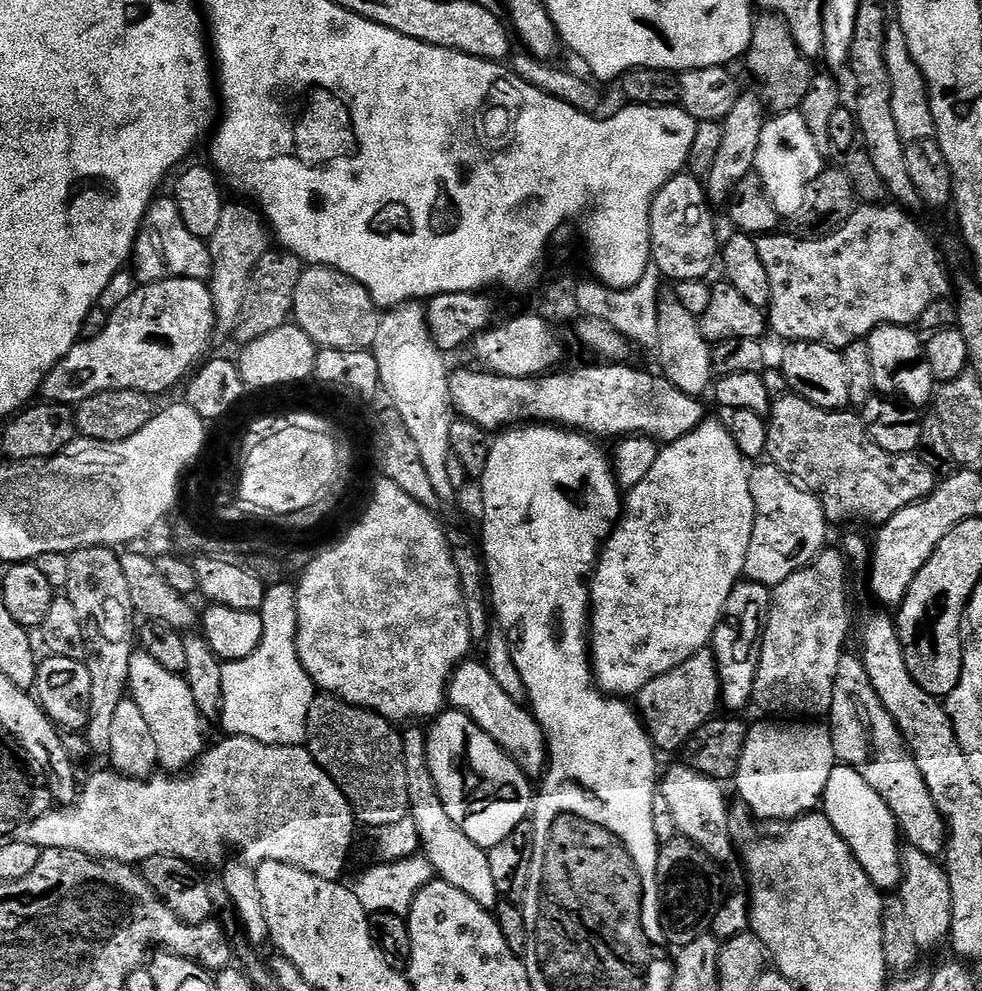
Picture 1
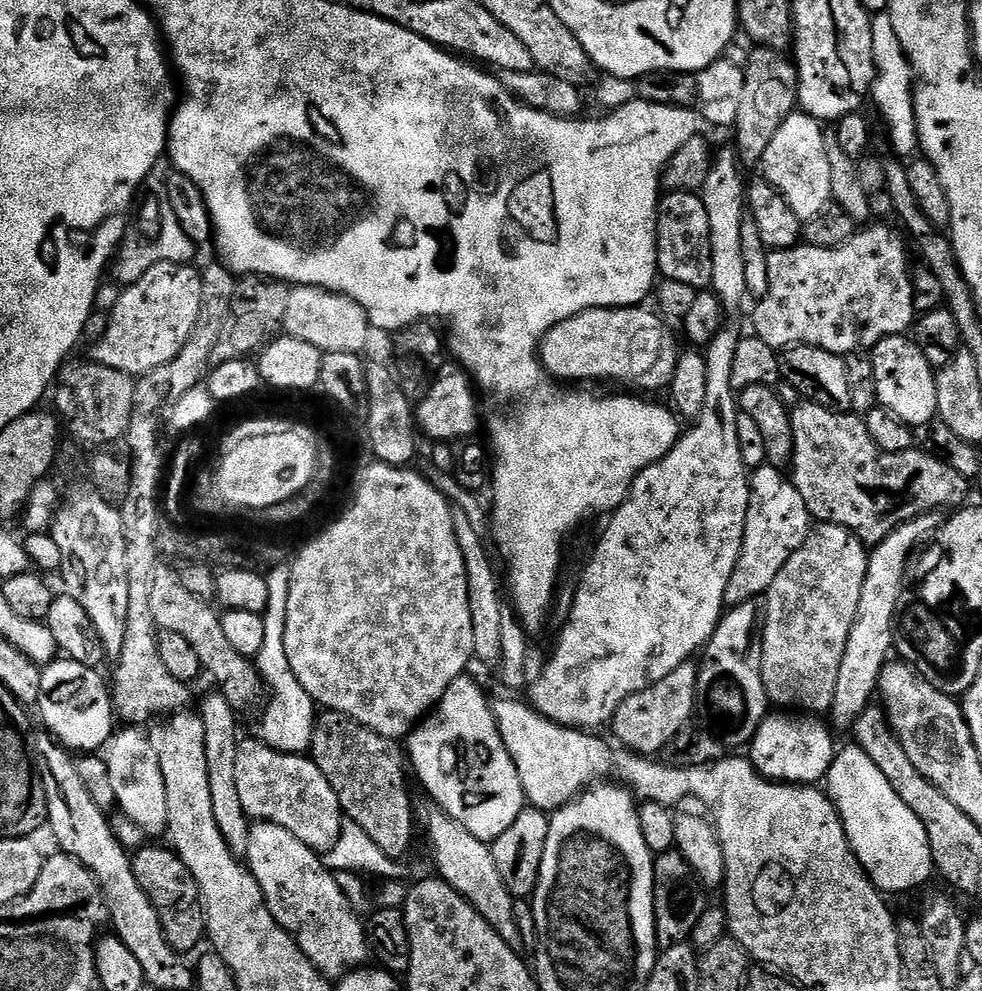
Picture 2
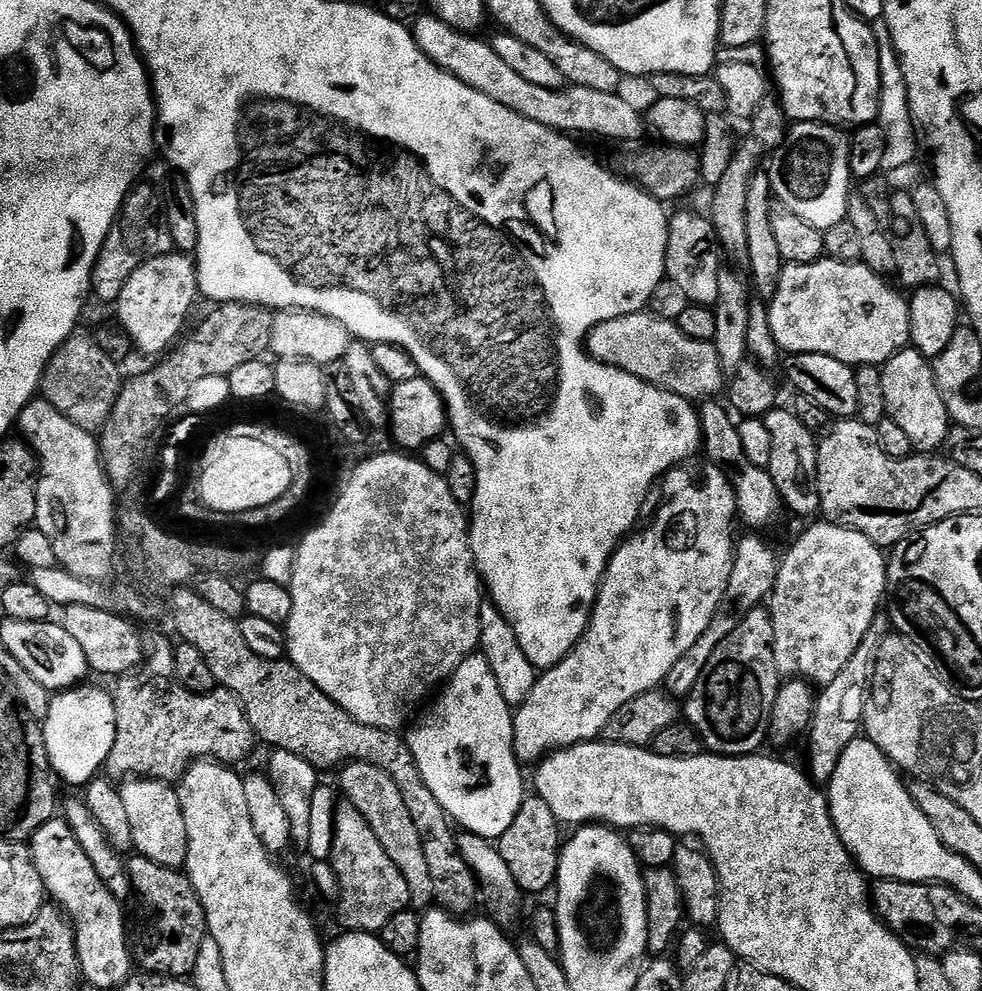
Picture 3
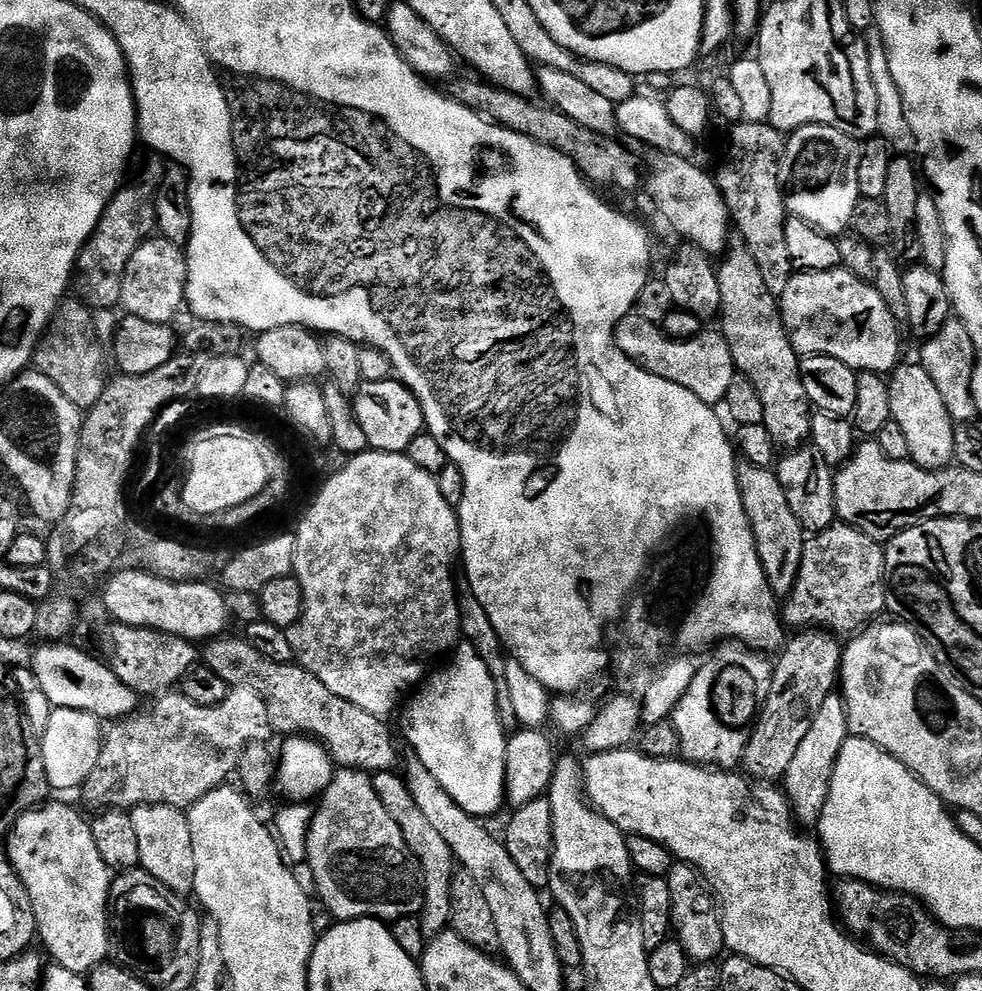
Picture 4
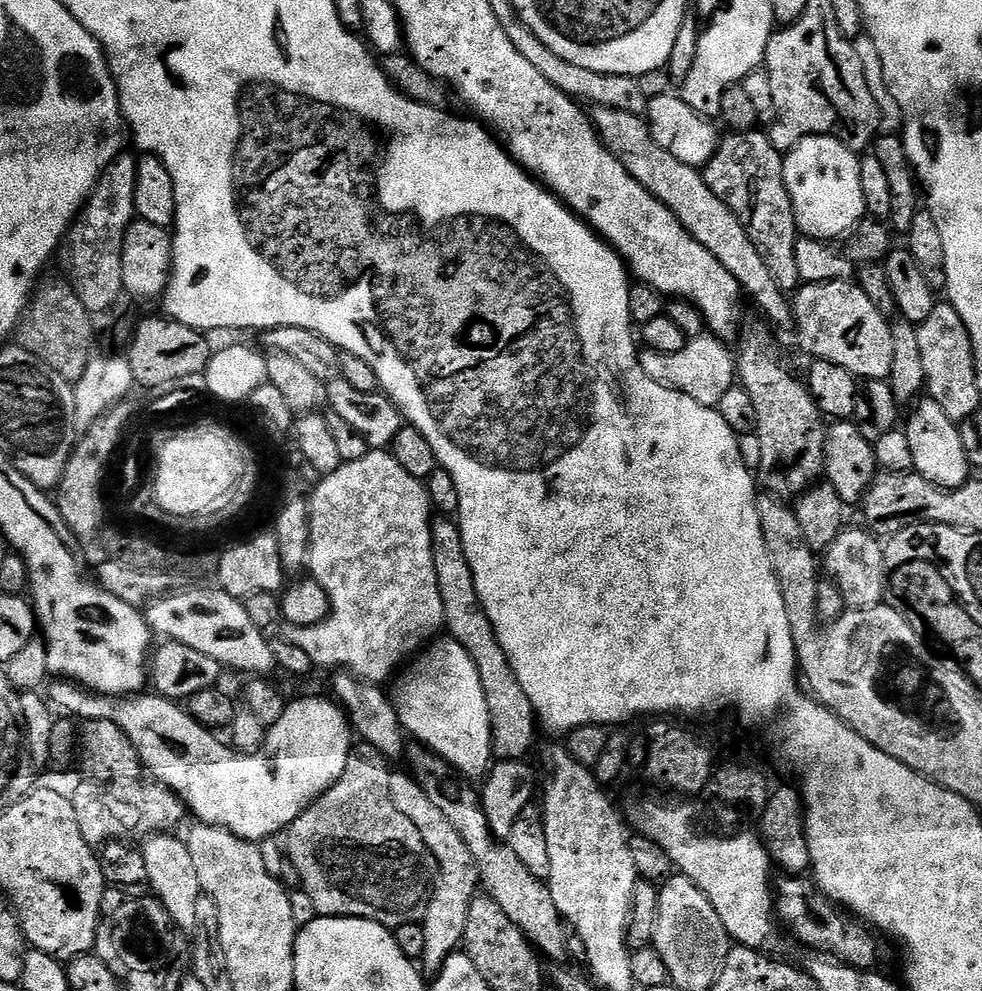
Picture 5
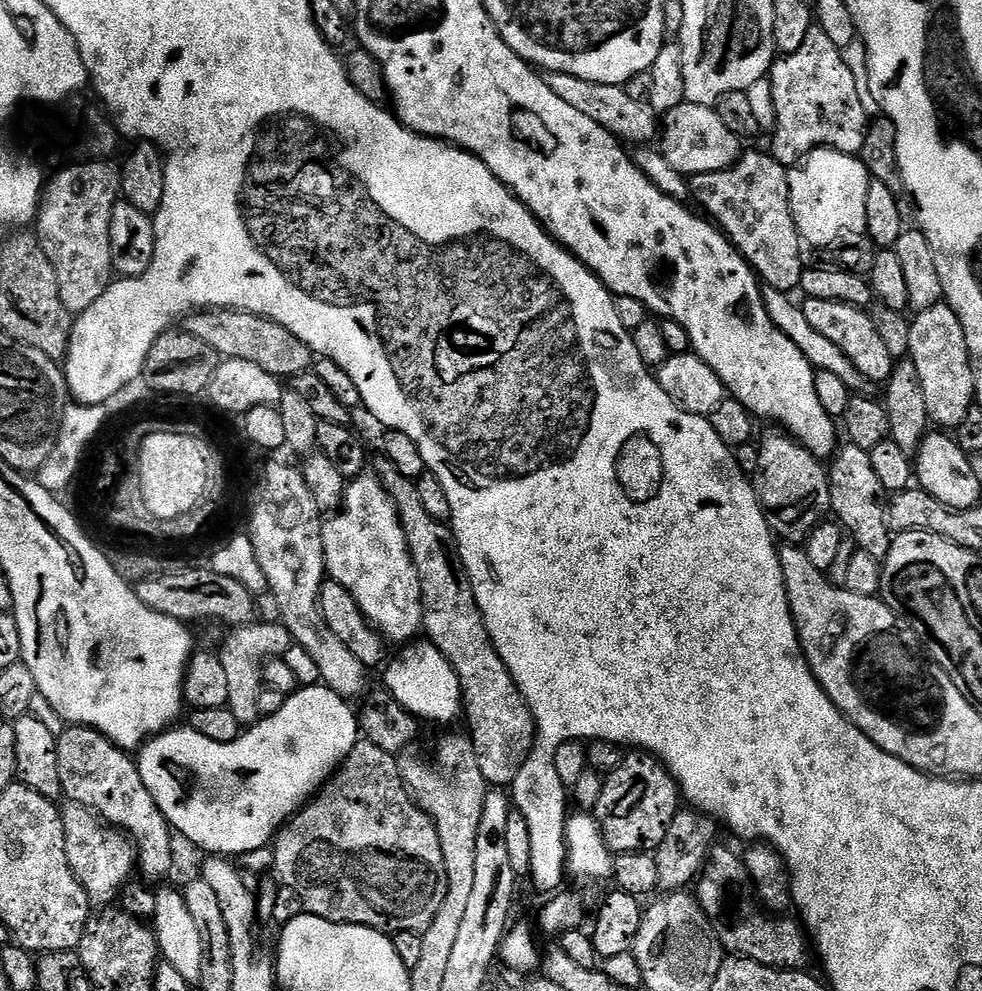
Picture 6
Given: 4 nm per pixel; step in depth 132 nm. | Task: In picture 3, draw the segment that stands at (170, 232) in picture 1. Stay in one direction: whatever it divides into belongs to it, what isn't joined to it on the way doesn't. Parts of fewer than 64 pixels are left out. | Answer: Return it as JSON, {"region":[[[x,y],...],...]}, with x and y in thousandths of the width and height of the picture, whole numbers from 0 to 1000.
{"region":[[[135,189],[126,201],[122,215],[118,217],[112,236],[108,236],[108,244],[104,244],[104,252],[94,273],[93,298],[99,304],[116,305],[124,297],[124,289],[132,285],[132,276],[136,276],[141,268],[145,268],[153,260],[168,258],[173,253],[176,253],[175,241],[171,226],[167,223],[165,202],[160,191],[158,194],[155,190]]]}

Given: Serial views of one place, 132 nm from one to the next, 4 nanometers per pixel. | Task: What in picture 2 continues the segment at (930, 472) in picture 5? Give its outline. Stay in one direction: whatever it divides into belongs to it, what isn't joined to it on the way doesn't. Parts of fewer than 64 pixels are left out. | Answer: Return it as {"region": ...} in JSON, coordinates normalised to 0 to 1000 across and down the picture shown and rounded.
{"region":[[[925,337],[907,339],[894,345],[886,358],[890,365],[893,409],[919,422],[919,426],[923,426],[930,434],[944,433],[955,420],[954,372],[943,365],[943,357],[939,357],[932,342]]]}

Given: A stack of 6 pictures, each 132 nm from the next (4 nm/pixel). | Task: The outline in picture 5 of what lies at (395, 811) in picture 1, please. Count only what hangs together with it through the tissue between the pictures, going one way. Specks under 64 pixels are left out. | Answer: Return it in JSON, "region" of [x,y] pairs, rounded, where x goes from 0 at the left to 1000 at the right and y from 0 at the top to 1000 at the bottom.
{"region":[[[400,778],[395,784],[395,800],[403,816],[422,831],[430,846],[435,863],[442,869],[443,879],[444,876],[448,879],[445,884],[443,881],[440,906],[436,910],[436,917],[430,929],[432,933],[430,977],[433,982],[443,983],[450,979],[454,967],[469,956],[475,926],[481,908],[487,902],[489,881],[485,874],[485,866],[479,862],[466,838],[462,838],[462,834],[458,834],[454,825],[450,825],[450,817],[446,817],[446,813],[442,813],[442,809],[434,805],[434,801],[419,782],[411,780],[410,783],[409,780]]]}

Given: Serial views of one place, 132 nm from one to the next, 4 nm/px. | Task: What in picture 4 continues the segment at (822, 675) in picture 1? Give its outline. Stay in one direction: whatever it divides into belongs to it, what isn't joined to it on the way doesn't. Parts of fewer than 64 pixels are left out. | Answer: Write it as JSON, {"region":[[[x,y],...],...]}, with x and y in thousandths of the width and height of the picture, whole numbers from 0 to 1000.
{"region":[[[852,527],[841,536],[830,538],[820,548],[809,595],[796,609],[796,626],[803,635],[818,636],[830,632],[848,640],[872,640],[887,631],[895,623],[892,621],[900,617],[900,553],[897,546],[888,545],[881,537]]]}

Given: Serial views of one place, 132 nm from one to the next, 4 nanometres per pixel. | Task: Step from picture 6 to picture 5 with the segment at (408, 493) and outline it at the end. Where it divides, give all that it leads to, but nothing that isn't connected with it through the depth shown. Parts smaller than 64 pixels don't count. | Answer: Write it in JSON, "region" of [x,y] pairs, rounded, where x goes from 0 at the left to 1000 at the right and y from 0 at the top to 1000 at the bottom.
{"region":[[[441,524],[440,558],[455,637],[460,637],[457,638],[459,645],[465,646],[477,657],[479,664],[483,664],[483,672],[487,672],[489,677],[491,696],[495,700],[495,712],[499,716],[501,730],[501,762],[506,768],[534,767],[546,741],[546,719],[542,716],[540,704],[536,704],[532,692],[527,692],[527,684],[523,684],[523,676],[518,672],[501,630],[487,607],[483,583],[479,579],[479,567],[475,567],[468,535],[461,526],[459,529],[456,525]]]}

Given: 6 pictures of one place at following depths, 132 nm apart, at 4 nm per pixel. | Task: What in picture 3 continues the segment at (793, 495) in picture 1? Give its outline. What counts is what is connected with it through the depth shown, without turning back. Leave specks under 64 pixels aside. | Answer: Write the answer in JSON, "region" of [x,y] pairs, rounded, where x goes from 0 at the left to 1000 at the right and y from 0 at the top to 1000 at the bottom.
{"region":[[[758,540],[762,541],[756,542],[755,545],[753,542],[752,548],[748,550],[739,599],[735,599],[735,607],[731,607],[731,616],[727,620],[727,624],[723,624],[723,632],[719,632],[715,644],[711,644],[711,648],[707,648],[707,652],[703,652],[703,656],[699,656],[699,660],[695,660],[695,664],[690,664],[690,668],[676,685],[675,693],[685,704],[699,704],[704,700],[707,696],[707,688],[711,688],[715,676],[719,676],[719,668],[723,668],[723,660],[727,660],[729,653],[735,648],[739,648],[739,644],[743,644],[743,640],[747,640],[747,636],[752,636],[752,628],[756,628],[756,624],[760,624],[760,620],[775,613],[786,600],[786,593],[790,590],[790,580],[794,574],[795,562],[792,557],[790,561],[789,555],[774,542],[777,540]]]}

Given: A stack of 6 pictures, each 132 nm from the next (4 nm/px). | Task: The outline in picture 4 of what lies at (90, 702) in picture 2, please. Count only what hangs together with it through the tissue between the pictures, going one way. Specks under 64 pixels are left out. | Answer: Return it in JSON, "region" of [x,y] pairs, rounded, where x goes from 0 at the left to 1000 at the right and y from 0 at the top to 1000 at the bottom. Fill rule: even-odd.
{"region":[[[54,713],[51,729],[47,733],[39,758],[45,766],[47,785],[50,796],[69,799],[72,795],[80,796],[90,787],[104,750],[104,728],[84,716]],[[103,734],[103,735],[102,735]],[[42,750],[42,751],[41,751]]]}

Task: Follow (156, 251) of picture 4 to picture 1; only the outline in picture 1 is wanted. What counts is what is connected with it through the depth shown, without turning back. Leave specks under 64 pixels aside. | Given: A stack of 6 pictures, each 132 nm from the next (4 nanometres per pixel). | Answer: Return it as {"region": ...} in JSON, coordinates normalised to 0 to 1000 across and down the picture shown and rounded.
{"region":[[[162,283],[148,287],[140,290],[128,304],[112,316],[110,328],[100,341],[81,343],[57,366],[57,370],[45,380],[44,399],[49,399],[46,401],[54,408],[70,410],[82,408],[101,396],[116,394],[141,394],[156,402],[162,401],[162,396],[177,391],[183,382],[186,384],[192,378],[193,372],[205,362],[203,359],[207,357],[212,342],[217,342],[219,334],[220,314],[216,292],[209,284]]]}

